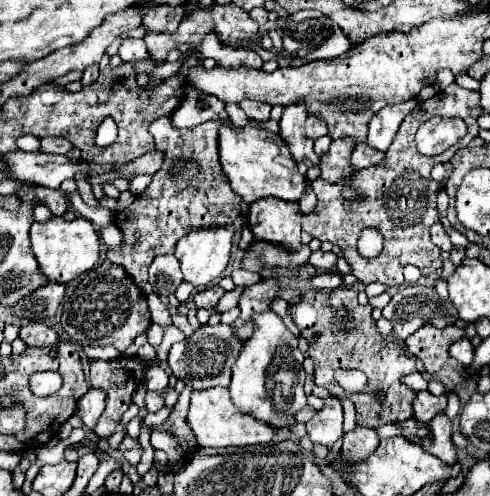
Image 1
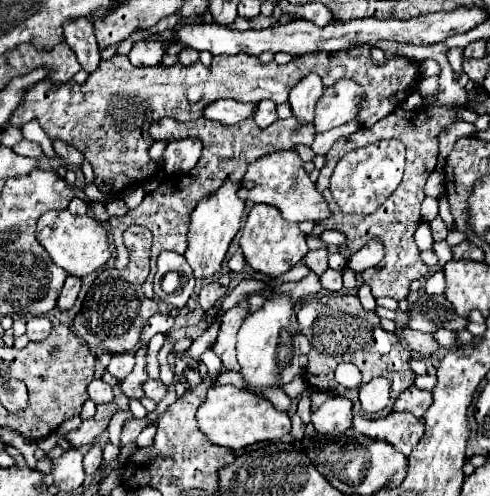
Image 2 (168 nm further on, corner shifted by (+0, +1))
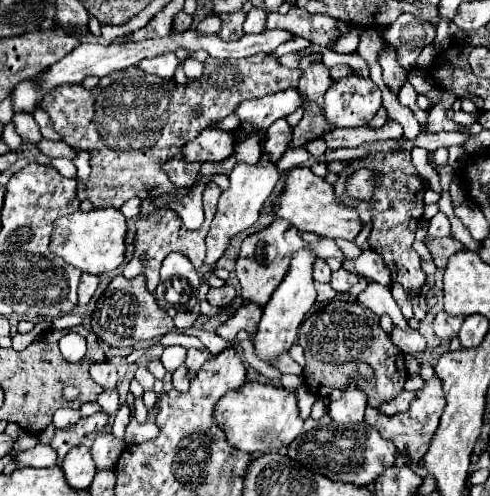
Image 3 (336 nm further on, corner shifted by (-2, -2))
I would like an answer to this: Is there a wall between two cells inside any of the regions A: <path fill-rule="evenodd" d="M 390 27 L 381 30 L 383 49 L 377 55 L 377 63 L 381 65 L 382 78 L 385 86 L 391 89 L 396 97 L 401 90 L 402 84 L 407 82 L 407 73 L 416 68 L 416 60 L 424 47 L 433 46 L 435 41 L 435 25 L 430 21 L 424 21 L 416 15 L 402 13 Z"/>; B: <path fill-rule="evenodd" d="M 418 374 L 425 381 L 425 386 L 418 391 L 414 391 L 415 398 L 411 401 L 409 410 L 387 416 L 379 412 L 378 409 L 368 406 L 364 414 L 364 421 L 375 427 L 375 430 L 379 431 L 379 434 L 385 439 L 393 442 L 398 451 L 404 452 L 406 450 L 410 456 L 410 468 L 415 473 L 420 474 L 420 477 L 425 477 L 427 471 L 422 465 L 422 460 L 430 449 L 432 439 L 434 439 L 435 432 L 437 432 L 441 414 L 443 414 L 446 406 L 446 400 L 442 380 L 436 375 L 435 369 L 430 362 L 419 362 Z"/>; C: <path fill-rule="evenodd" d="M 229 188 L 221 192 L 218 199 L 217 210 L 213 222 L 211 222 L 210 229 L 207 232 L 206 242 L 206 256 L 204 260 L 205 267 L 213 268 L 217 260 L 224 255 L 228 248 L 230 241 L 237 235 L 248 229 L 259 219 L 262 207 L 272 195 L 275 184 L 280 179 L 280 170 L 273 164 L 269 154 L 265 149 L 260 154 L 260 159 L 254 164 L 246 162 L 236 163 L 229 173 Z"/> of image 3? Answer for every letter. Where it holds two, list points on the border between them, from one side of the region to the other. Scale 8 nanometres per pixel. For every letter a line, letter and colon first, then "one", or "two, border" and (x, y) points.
A: two, border (383, 35), (395, 49), (399, 62), (408, 71)
B: one
C: one

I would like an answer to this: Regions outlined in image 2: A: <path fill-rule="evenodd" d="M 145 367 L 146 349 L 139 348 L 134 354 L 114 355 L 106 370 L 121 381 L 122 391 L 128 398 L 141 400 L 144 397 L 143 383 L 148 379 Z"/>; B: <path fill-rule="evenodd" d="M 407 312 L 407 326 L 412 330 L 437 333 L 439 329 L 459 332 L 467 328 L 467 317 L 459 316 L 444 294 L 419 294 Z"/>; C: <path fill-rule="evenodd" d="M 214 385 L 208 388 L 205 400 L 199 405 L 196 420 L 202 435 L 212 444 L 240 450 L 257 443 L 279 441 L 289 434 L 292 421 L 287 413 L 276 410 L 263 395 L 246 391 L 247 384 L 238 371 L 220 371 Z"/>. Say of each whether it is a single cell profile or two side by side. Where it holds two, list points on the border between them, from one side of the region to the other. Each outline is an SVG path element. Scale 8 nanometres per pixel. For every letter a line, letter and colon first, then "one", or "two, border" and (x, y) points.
A: two, border (132, 354), (134, 365), (121, 381)
B: one
C: two, border (214, 385), (232, 384), (245, 389)

